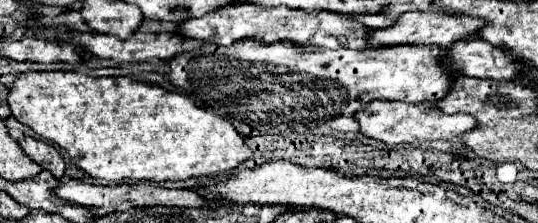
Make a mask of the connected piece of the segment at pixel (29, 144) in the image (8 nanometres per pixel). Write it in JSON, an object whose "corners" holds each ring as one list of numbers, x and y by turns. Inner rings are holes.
{"corners":[[27,135,19,137,19,145,21,145,21,149,23,149,35,163,39,163,43,169,51,171,57,179,63,177,63,173,65,173,65,161,63,161,61,153,59,153,53,145,45,143,45,141,41,141,41,139,27,137]]}

